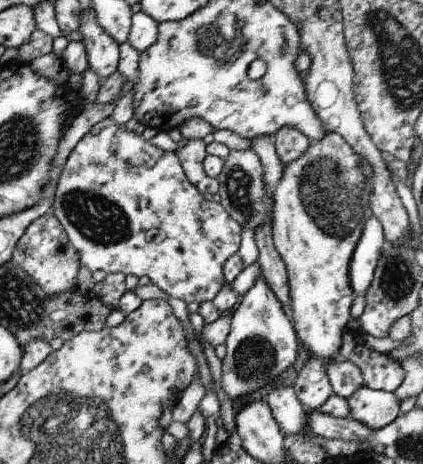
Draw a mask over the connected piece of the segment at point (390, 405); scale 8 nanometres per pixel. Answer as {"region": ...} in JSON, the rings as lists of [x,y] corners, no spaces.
{"region":[[[361,386],[346,400],[350,407],[350,417],[373,431],[389,425],[399,416],[400,401],[394,392]]]}

